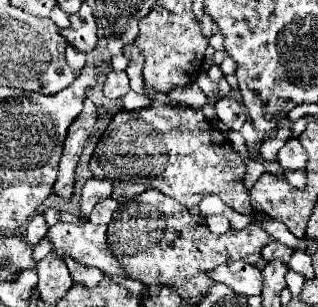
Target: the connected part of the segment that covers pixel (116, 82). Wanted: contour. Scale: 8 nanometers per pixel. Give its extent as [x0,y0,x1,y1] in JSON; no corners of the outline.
[102,70,130,100]

